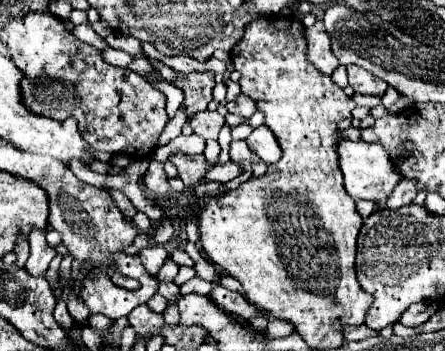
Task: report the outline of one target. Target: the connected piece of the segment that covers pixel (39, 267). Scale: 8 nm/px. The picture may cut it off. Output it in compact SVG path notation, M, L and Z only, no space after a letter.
M32 230L28 236L28 242L30 242L30 258L26 262L26 270L28 270L28 274L44 276L52 258L56 256L56 252L48 246L42 230Z

